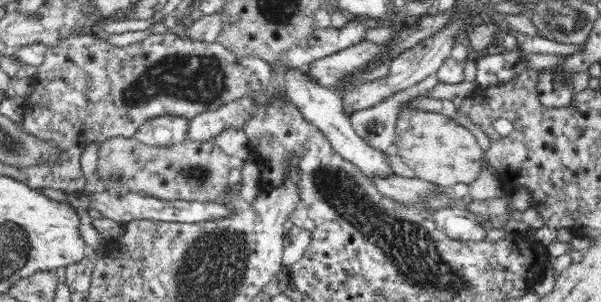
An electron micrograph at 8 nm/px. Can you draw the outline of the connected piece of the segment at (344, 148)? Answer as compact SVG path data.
M290 68L284 75L285 91L288 101L293 102L303 118L309 123L313 123L329 139L333 150L346 161L353 163L366 177L385 178L395 175L390 167L388 156L385 152L378 151L370 147L352 127L350 115L345 112L341 96L334 88L323 87L317 83L306 70Z

